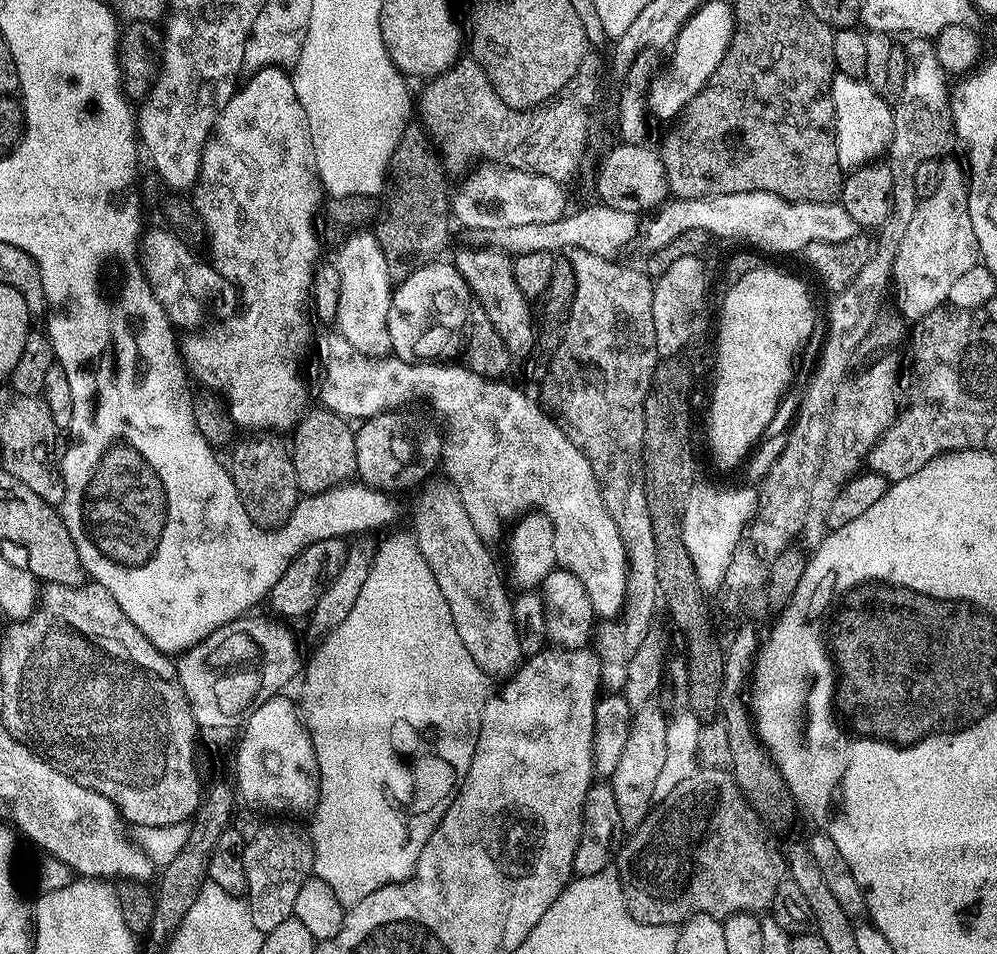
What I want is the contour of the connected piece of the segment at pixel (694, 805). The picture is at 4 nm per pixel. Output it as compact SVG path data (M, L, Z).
M703 768L692 772L690 778L682 778L615 853L614 867L620 875L624 901L638 922L679 926L690 916L727 918L733 912L760 914L771 905L780 881L785 879L785 861L772 853L760 815L752 809L731 771Z

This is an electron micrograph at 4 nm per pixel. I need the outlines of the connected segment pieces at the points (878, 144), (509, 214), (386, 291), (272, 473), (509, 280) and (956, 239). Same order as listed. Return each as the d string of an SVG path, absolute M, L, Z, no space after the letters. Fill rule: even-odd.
M836 75L832 79L832 97L836 115L836 145L841 169L851 170L879 161L888 151L894 134L893 105L883 100L881 93L869 86L863 78Z
M480 166L467 173L466 179L450 200L450 212L462 227L467 230L484 228L498 230L506 226L522 226L529 222L554 222L566 214L564 208L568 200L564 197L565 185L554 178L546 178L542 174L533 172L520 172L517 168L505 168L503 166Z
M356 230L340 248L334 265L341 275L340 297L335 302L335 327L354 346L356 352L388 354L392 352L388 315L392 305L394 282L386 270L386 258L375 235L368 230Z
M252 438L245 444L235 445L236 453L232 456L230 471L232 481L240 495L242 506L246 506L246 514L260 528L281 528L290 518L296 501L302 493L296 487L296 475L292 465L291 455L284 452L276 444L271 444L268 438Z
M486 246L464 248L454 257L457 270L462 278L468 283L469 293L474 297L475 303L494 322L494 330L506 342L506 350L513 358L531 357L533 348L536 347L538 339L538 328L532 325L532 308L529 297L518 290L518 282L514 282L512 273L512 260L508 253L501 252L496 248Z
M945 178L934 194L919 201L898 249L892 280L895 297L896 294L899 297L898 302L896 300L899 311L919 322L935 308L947 305L950 286L954 286L956 279L962 278L962 274L979 260L980 247L970 222L967 191L952 192L951 179Z

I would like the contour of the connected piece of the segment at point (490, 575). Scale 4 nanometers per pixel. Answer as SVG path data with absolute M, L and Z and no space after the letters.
M439 479L430 481L416 500L416 509L412 512L412 524L416 527L416 532L414 531L416 545L422 558L426 558L442 590L442 598L446 598L450 606L450 618L454 622L454 630L458 630L458 638L462 638L462 646L470 650L470 658L474 658L474 662L484 671L485 676L507 678L522 663L520 639L512 617L513 597L508 596L507 590L504 589L506 580L502 575L501 565L500 568L496 565L496 560L488 549L491 547L478 538L478 530L474 530L474 525L466 514L466 506L462 506L462 498L458 498L455 486L447 479Z

